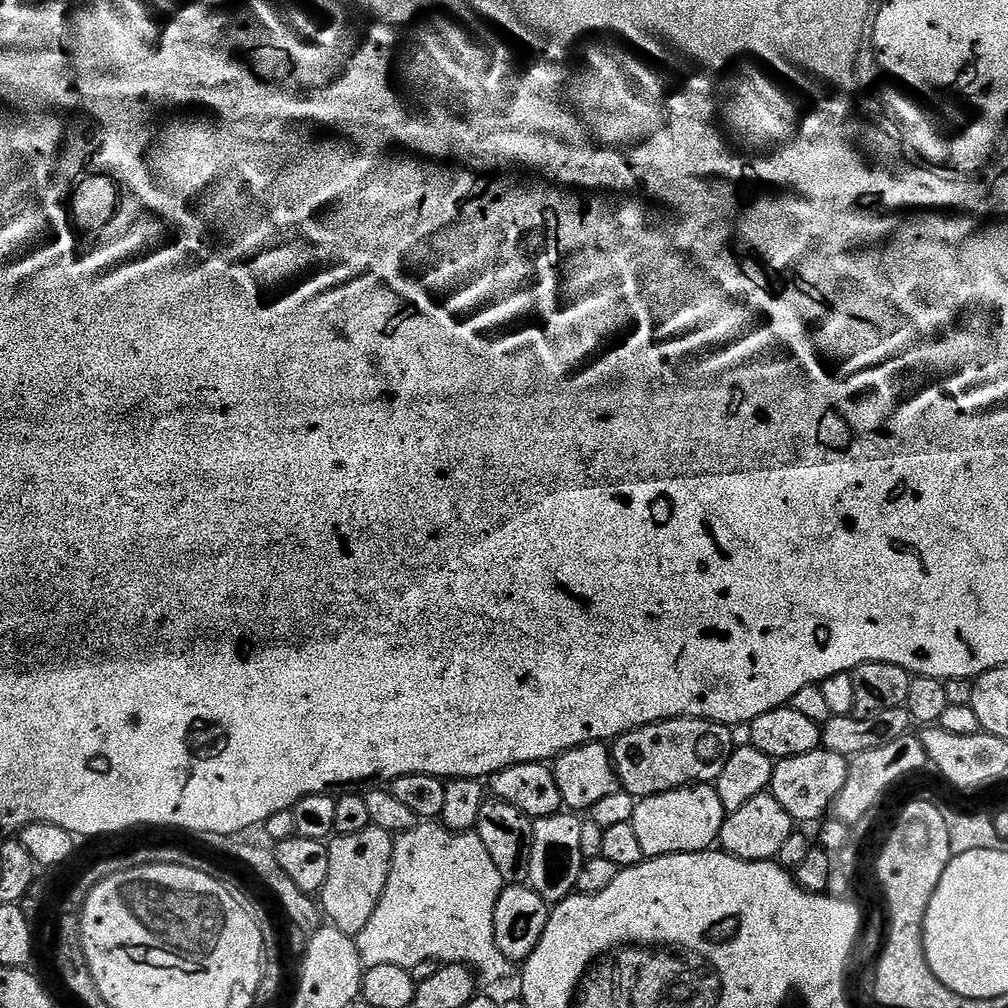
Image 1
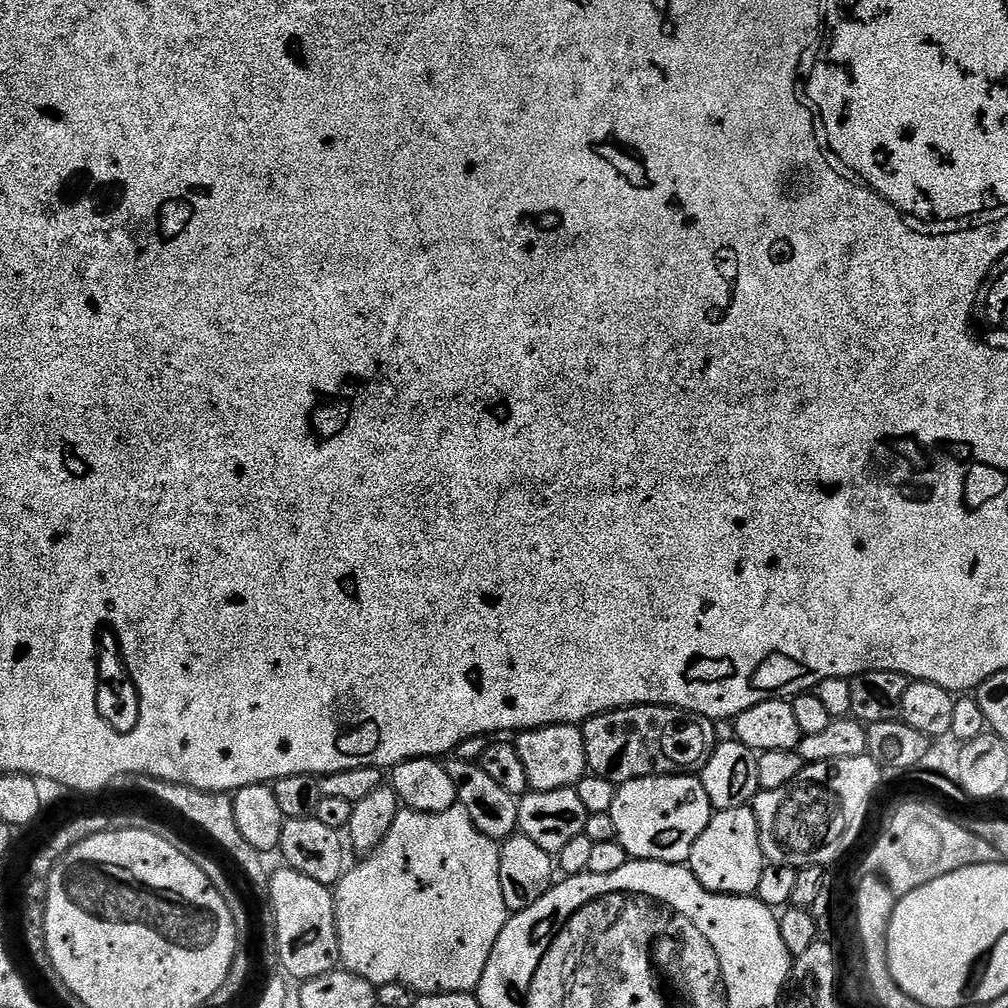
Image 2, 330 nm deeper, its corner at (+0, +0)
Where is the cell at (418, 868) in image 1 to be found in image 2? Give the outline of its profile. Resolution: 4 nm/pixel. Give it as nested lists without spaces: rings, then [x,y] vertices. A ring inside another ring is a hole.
[[[462,807],[451,808],[442,814],[426,814],[425,812],[409,812],[401,810],[394,818],[394,826],[390,826],[390,834],[376,847],[376,851],[367,855],[357,868],[349,867],[335,885],[336,929],[340,943],[340,964],[347,971],[374,986],[382,984],[401,984],[417,994],[437,996],[440,992],[475,993],[482,982],[482,970],[486,970],[486,962],[490,962],[490,954],[494,950],[494,942],[498,942],[498,934],[506,926],[509,910],[506,898],[502,898],[502,882],[500,881],[500,844],[486,838],[474,822],[470,822],[470,814]]]

